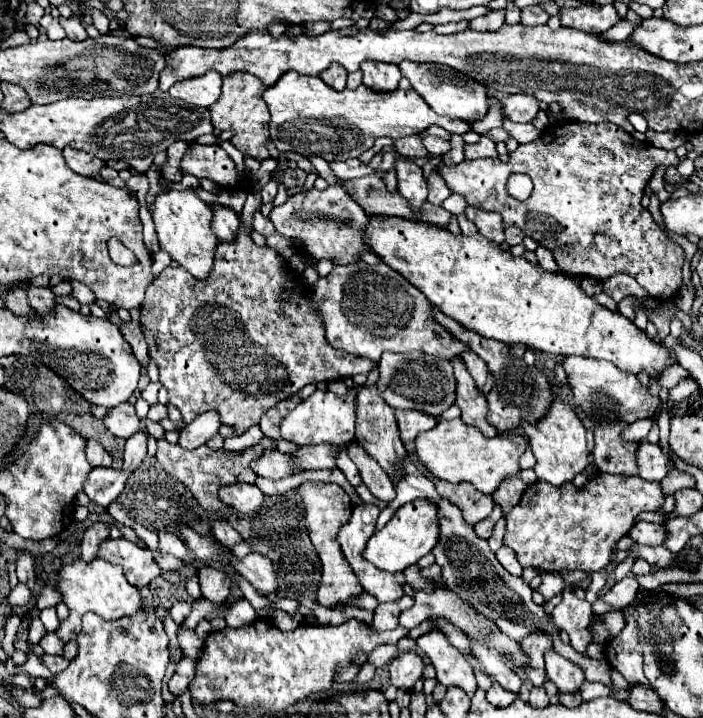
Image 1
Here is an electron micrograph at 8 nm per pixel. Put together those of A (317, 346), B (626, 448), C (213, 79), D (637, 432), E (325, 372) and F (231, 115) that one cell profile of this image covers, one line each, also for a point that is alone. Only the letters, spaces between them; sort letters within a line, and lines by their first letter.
A E
B
C
D
F

